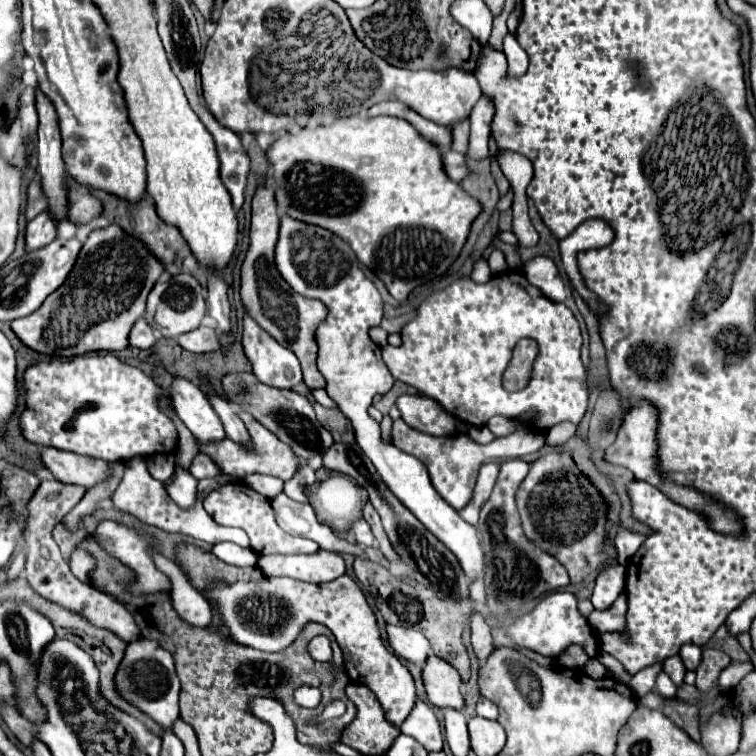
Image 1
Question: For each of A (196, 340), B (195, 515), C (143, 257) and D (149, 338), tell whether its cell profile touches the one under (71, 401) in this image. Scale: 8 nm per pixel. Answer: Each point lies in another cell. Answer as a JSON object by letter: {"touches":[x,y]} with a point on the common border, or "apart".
{"A":"apart","B":{"touches":[136,455]},"C":{"touches":[84,353]},"D":"apart"}

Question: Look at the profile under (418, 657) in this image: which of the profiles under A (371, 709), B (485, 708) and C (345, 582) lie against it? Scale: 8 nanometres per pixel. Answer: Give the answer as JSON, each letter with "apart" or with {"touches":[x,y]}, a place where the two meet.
{"A":"apart","B":"apart","C":{"touches":[393,652]}}

